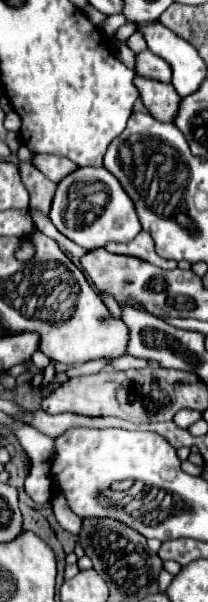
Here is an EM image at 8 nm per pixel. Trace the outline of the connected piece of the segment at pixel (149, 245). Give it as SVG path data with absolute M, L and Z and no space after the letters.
M140 231L136 235L136 239L132 239L130 243L108 243L106 249L110 253L116 253L116 255L130 255L130 257L138 257L142 261L148 261L160 269L176 269L176 263L174 261L166 261L162 257L156 255L154 251L154 243L152 243L152 237L144 231Z

